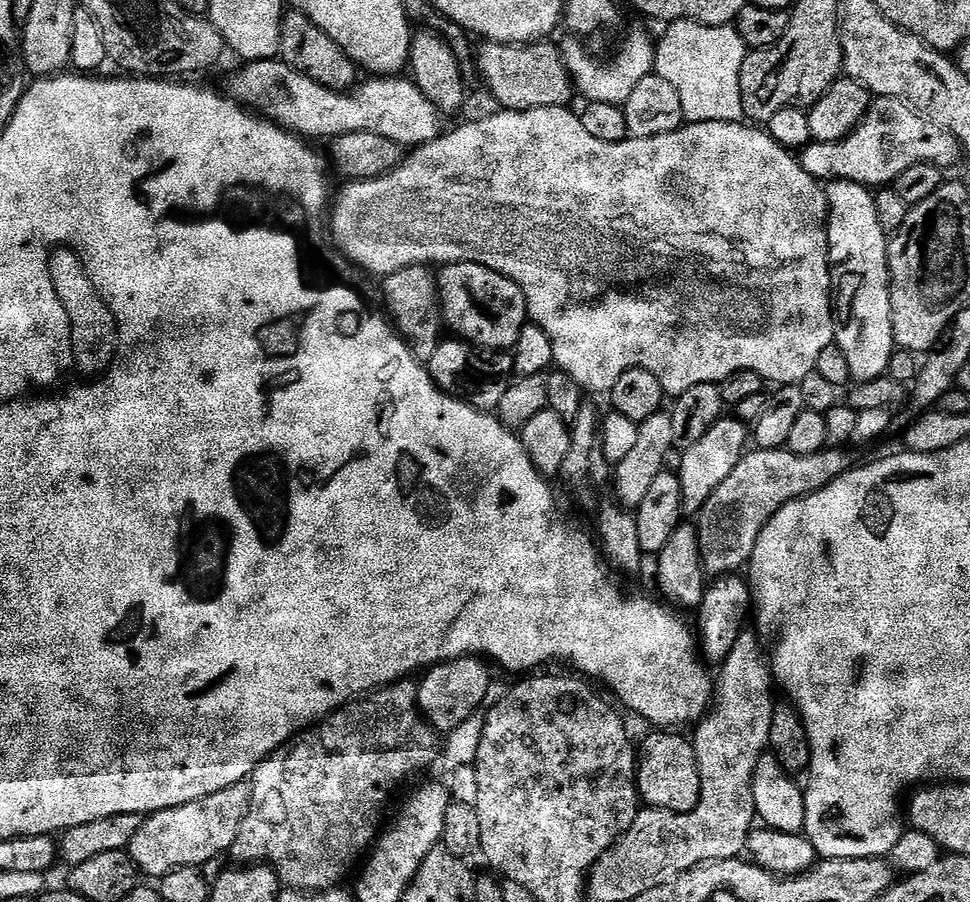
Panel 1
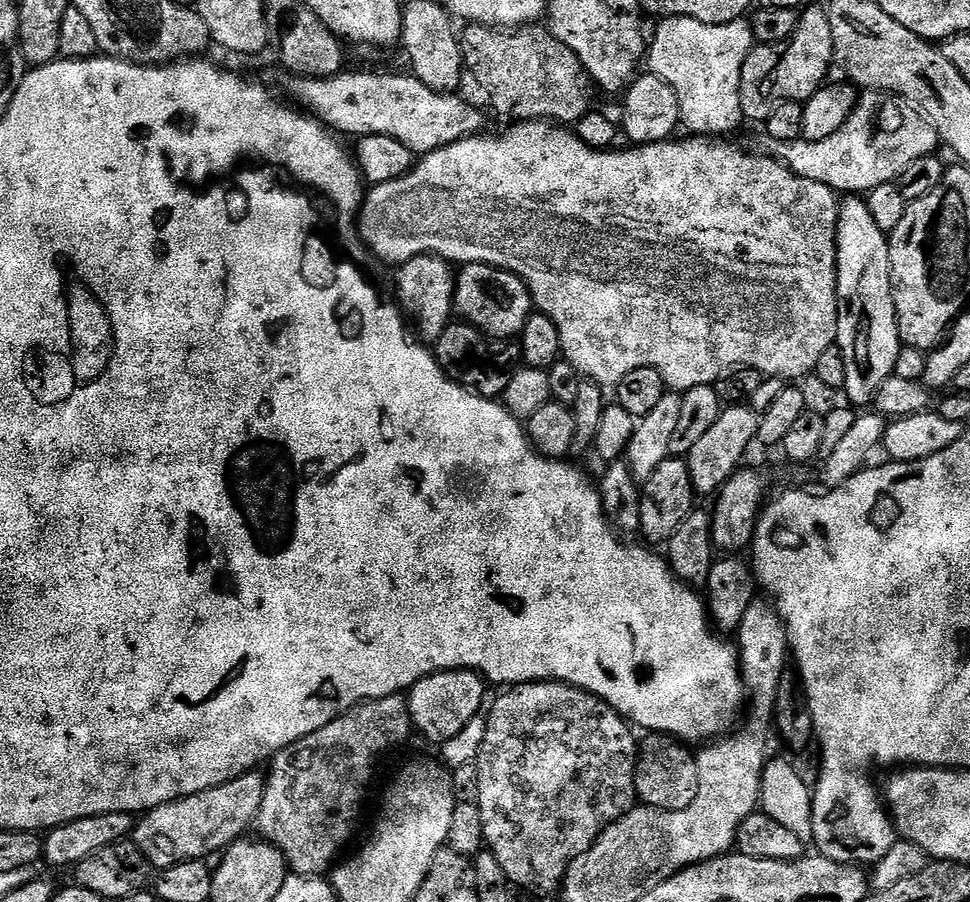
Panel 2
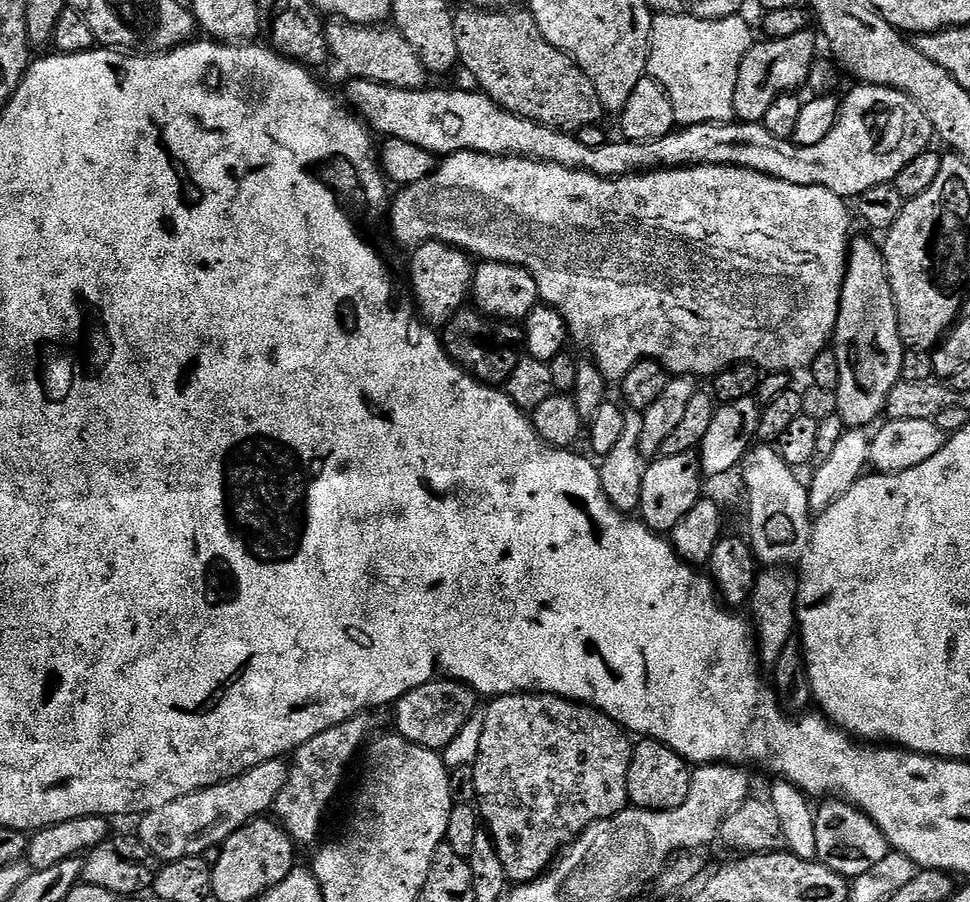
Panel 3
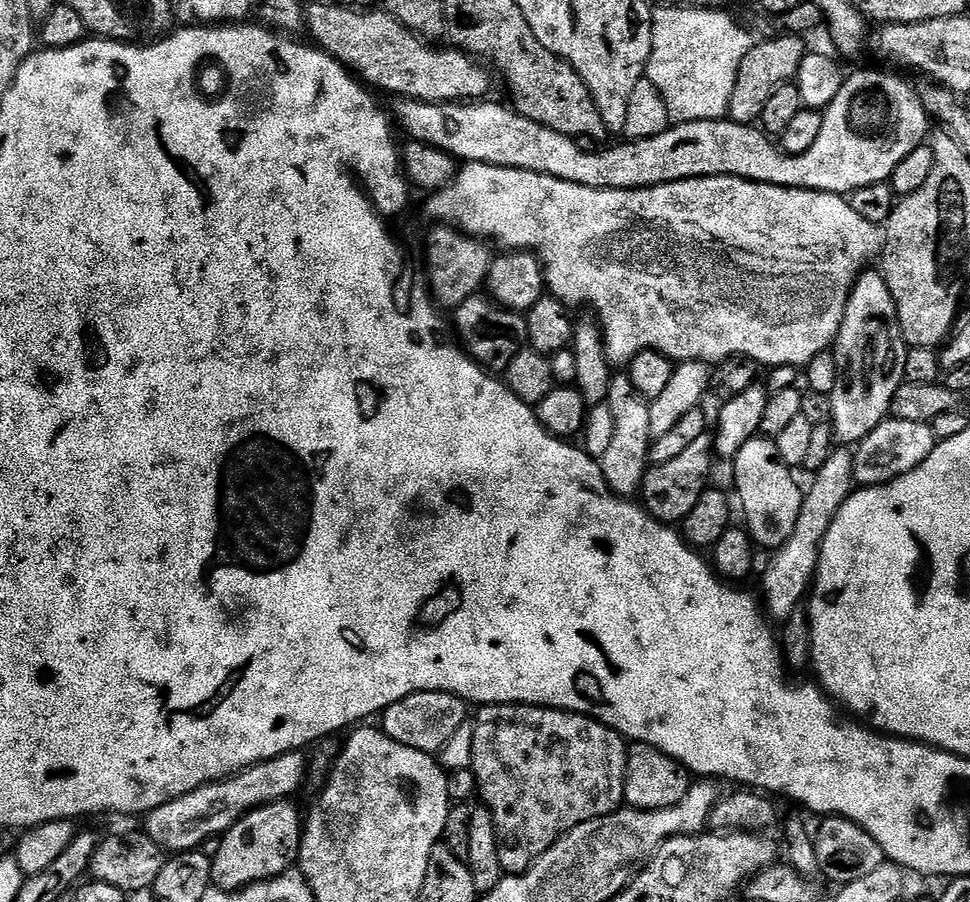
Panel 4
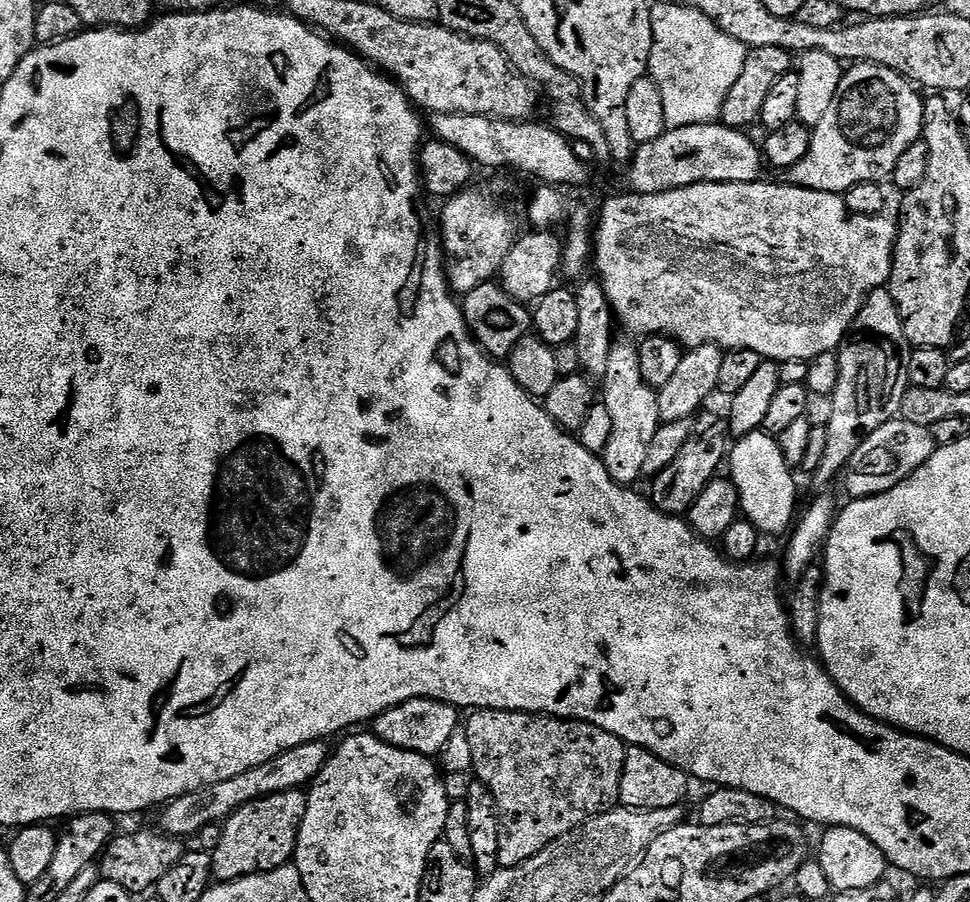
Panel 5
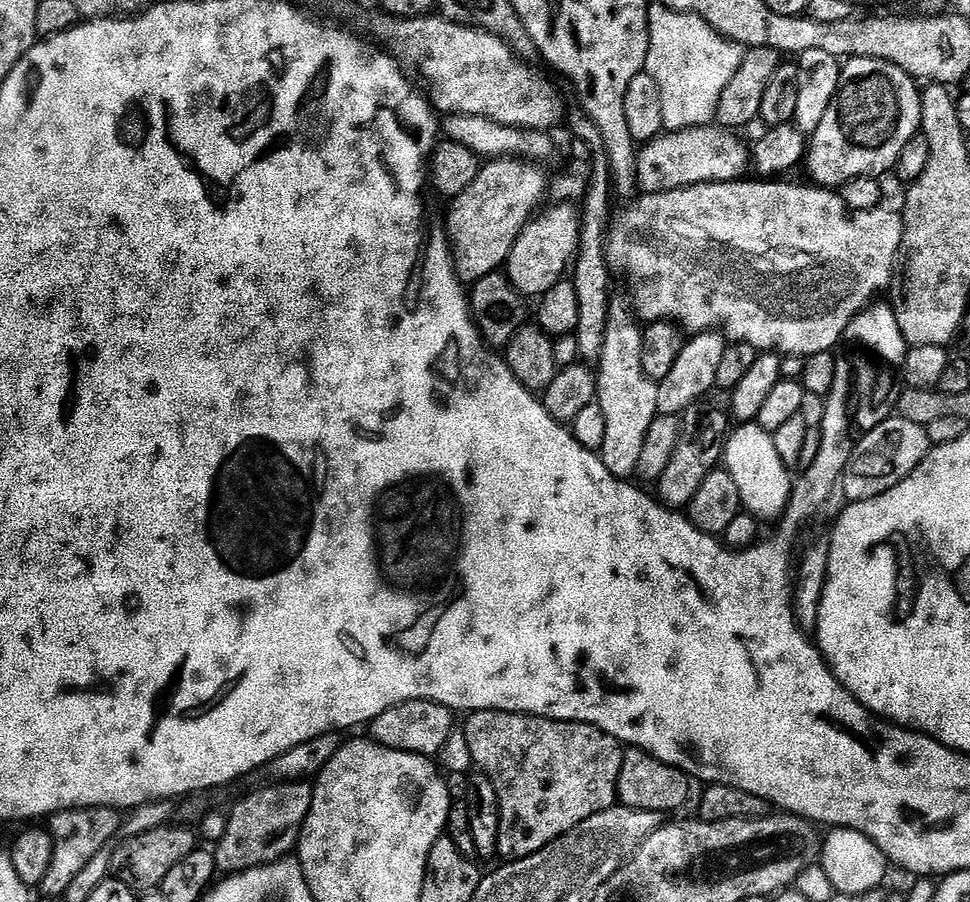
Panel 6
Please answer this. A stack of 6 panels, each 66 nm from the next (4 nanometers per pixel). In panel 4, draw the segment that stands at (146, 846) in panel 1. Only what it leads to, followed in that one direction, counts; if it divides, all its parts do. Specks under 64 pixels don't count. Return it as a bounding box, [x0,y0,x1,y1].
[142,750,308,854]

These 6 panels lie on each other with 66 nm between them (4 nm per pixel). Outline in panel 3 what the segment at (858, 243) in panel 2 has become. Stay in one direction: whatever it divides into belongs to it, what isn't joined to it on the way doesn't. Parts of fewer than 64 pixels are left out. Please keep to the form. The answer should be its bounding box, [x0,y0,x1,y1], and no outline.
[834,240,906,428]

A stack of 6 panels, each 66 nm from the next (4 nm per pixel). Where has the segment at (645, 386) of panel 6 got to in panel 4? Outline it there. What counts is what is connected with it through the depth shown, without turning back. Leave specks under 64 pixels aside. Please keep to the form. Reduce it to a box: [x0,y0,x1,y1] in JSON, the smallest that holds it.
[598,374,654,498]

